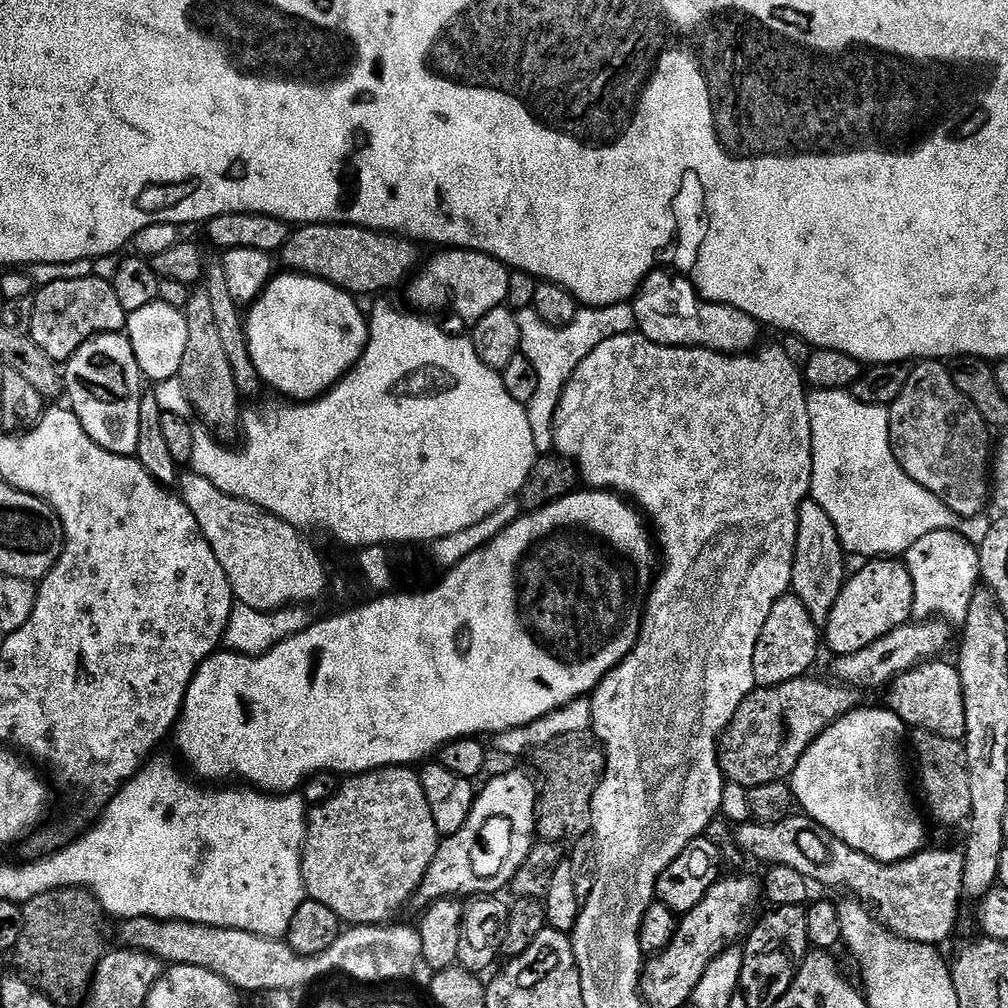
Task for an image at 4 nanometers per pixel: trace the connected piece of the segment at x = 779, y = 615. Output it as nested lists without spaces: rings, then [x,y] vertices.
[[[794,594],[778,598],[778,602],[774,602],[774,610],[770,610],[770,618],[766,618],[766,626],[762,626],[758,646],[754,646],[754,678],[757,685],[772,688],[775,684],[799,680],[815,662],[820,648],[822,652],[822,632],[812,621],[810,610],[806,610]]]

